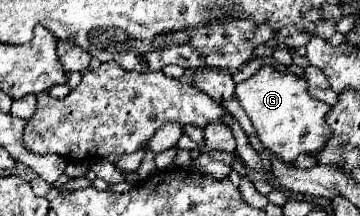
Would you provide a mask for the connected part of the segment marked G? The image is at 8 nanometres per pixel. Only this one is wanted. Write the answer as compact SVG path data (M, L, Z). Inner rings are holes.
M263 65L253 77L237 85L235 95L263 145L271 149L281 161L293 163L299 155L317 157L317 153L321 153L321 149L325 149L329 143L331 133L325 117L331 107L309 95L305 77L297 77L289 71L281 75L277 69Z

